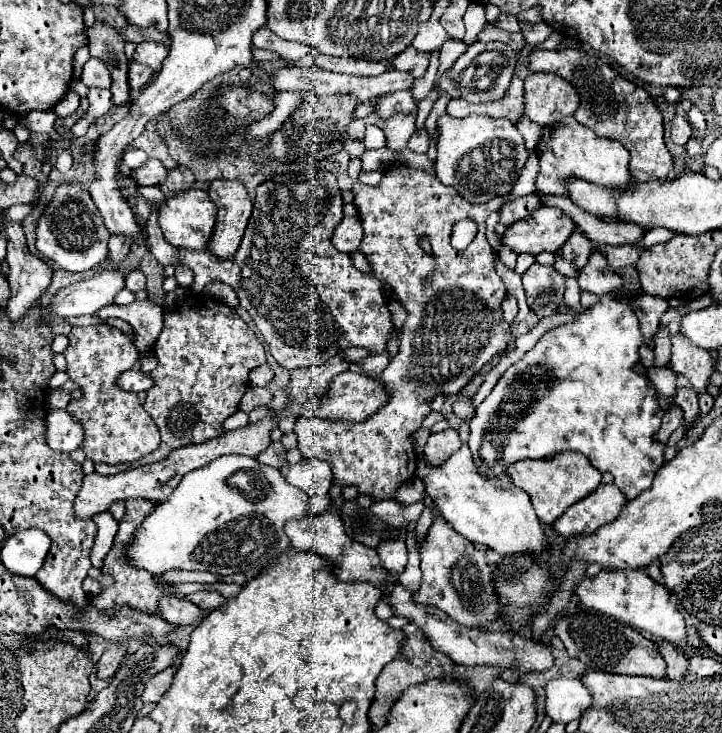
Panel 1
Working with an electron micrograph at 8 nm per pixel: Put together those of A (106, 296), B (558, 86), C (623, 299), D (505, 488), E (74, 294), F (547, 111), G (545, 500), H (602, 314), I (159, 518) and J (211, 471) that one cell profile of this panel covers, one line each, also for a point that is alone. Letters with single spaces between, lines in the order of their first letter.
A E
B F
C H
D
G
I J

